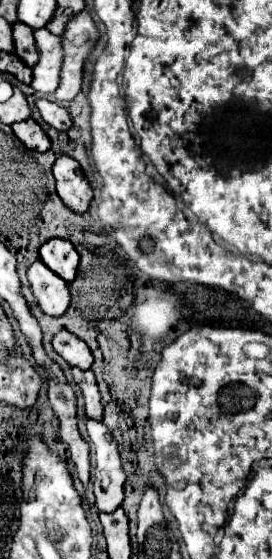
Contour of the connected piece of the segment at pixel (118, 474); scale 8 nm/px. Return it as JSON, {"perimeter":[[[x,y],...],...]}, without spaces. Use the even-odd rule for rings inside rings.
{"perimeter":[[[87,421],[87,433],[95,445],[95,499],[101,513],[113,513],[123,503],[125,471],[121,467],[119,447],[111,435],[111,429],[101,421]]]}

